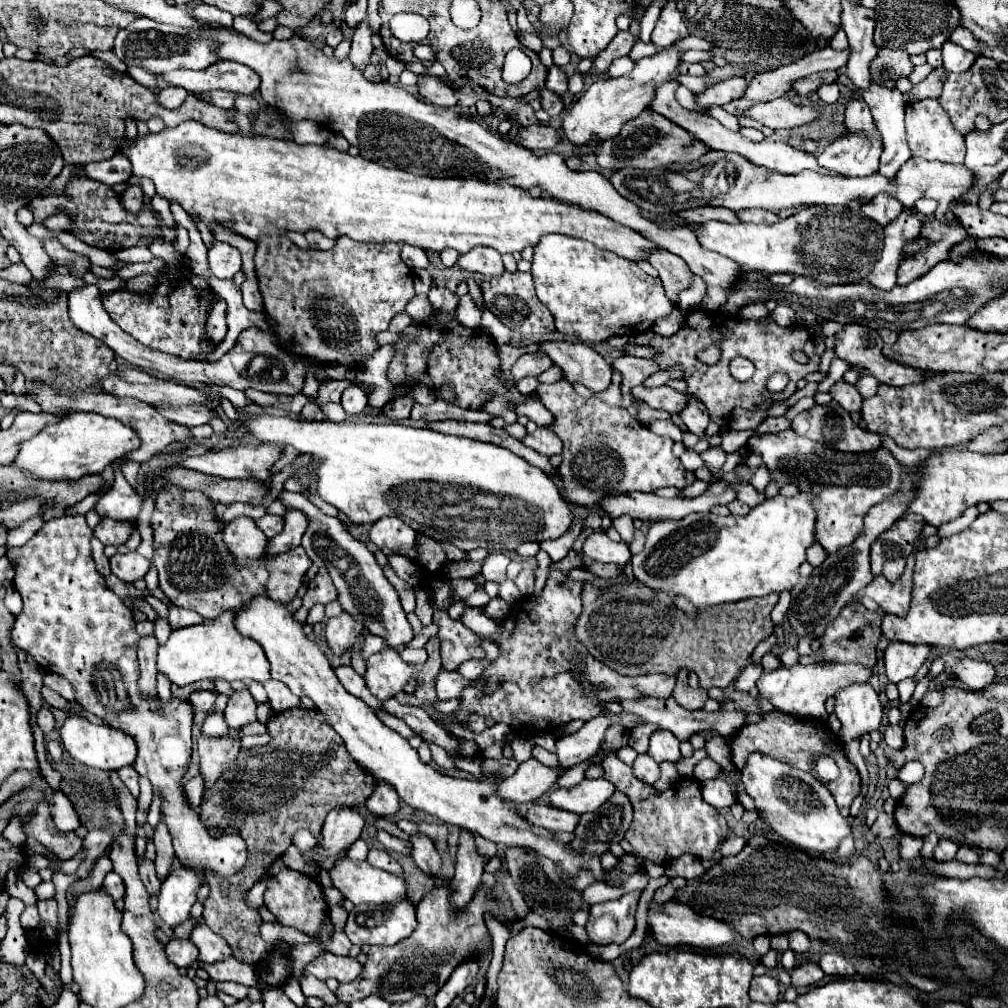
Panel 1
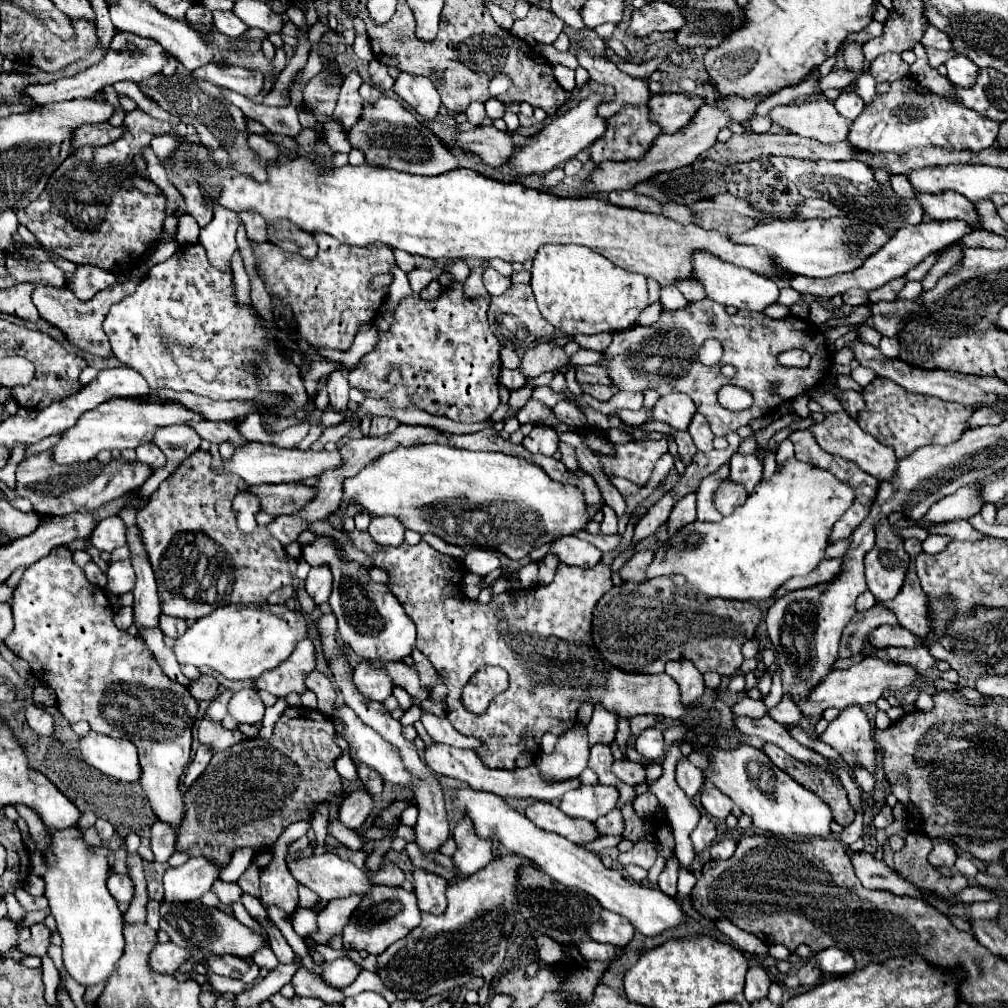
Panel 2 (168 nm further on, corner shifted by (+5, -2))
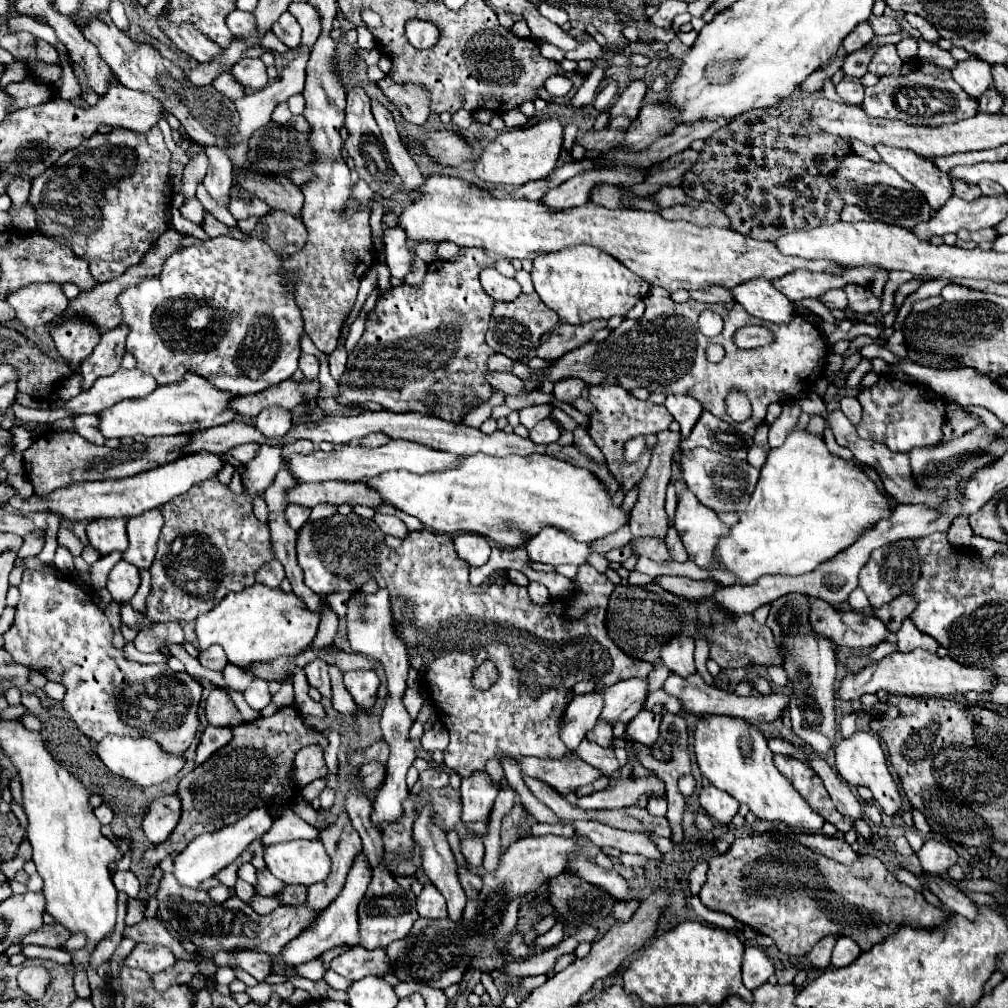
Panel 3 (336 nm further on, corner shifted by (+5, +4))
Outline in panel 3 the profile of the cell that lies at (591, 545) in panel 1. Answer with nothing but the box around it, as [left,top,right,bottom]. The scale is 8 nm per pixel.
[527,528,589,566]

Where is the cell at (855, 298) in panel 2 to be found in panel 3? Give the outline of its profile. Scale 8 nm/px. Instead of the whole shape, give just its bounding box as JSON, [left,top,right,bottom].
[819,290,847,310]

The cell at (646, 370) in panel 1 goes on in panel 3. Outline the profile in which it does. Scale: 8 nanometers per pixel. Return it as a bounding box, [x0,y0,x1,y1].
[553,378,587,402]

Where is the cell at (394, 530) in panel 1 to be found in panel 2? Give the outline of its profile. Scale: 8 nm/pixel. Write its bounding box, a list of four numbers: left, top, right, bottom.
[369,516,403,546]

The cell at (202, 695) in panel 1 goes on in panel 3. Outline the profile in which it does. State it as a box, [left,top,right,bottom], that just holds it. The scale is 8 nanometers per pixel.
[199,646,227,672]

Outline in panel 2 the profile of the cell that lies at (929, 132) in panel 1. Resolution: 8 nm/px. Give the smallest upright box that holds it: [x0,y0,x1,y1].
[849,76,999,152]

